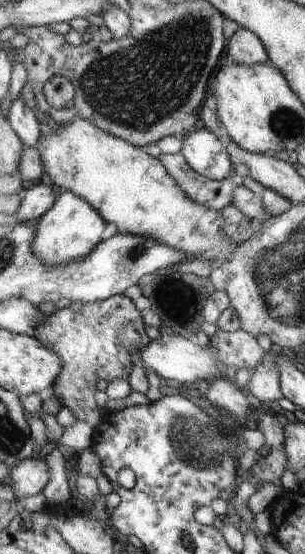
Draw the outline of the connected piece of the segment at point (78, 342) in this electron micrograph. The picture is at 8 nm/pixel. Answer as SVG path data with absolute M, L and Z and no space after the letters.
M114 295L93 303L68 302L68 305L48 316L32 336L57 353L64 363L61 375L53 386L60 404L69 409L76 420L96 428L104 417L96 402L96 392L109 381L127 379L132 365L136 364L131 348L141 350L151 340L146 334L144 312L138 310L126 296Z

